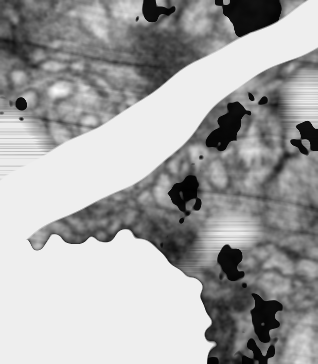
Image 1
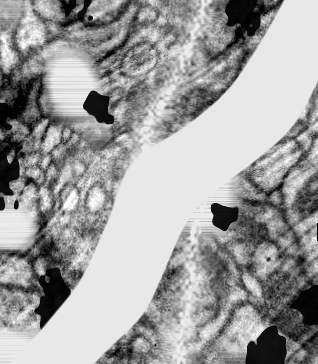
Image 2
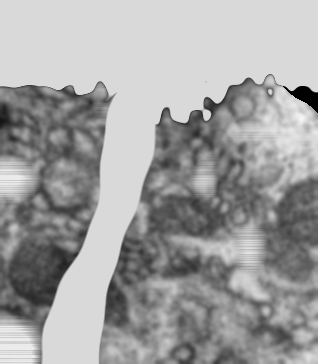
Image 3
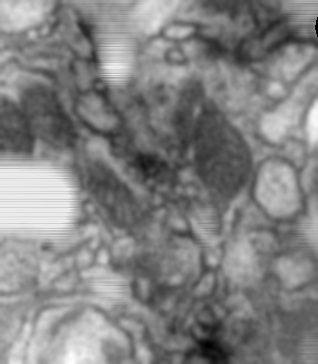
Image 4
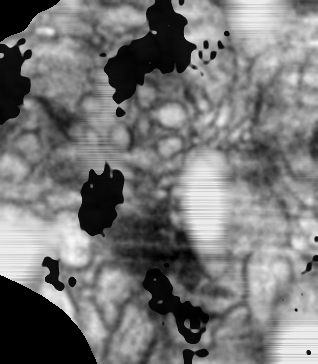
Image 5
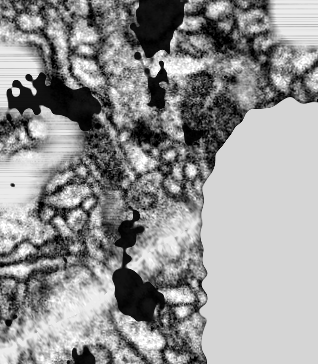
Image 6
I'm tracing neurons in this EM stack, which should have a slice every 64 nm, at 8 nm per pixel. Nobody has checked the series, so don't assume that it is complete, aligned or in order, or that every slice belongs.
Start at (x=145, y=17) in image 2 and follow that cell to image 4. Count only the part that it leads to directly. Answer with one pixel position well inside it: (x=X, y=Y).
(x=175, y=33)

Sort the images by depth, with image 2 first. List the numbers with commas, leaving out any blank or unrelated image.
2, 5, 1, 6, 4, 3

